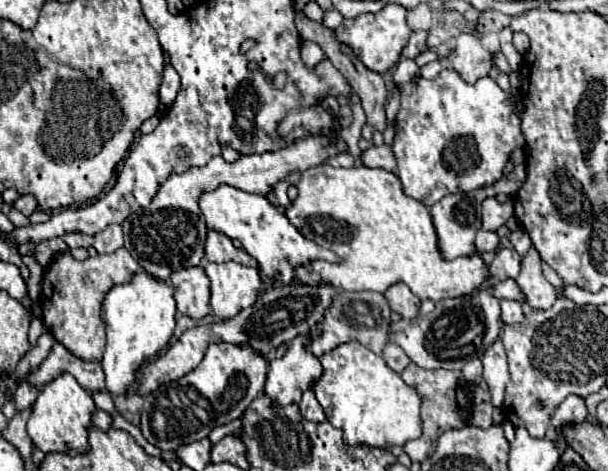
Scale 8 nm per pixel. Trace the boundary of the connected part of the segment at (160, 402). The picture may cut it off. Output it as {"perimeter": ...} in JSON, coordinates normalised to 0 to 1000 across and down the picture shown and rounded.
{"perimeter":[[[349,728],[336,754],[336,766],[299,805],[263,817],[260,830],[237,839],[234,924],[243,941],[289,958],[299,945],[319,941],[342,928],[342,919],[401,881],[405,864],[418,843],[428,839],[431,813],[438,809],[441,766],[431,762],[411,737],[385,737],[378,728]]]}

